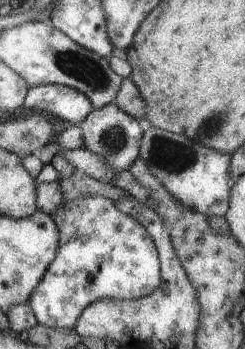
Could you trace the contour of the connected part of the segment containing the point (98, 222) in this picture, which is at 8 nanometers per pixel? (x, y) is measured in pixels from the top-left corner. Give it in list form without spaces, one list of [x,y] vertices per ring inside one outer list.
[[[84,194],[72,200],[63,200],[50,215],[61,240],[55,258],[28,302],[39,325],[71,330],[92,302],[101,299],[140,299],[159,288],[162,279],[160,260],[152,236],[138,220],[118,208],[113,200],[102,195]]]

